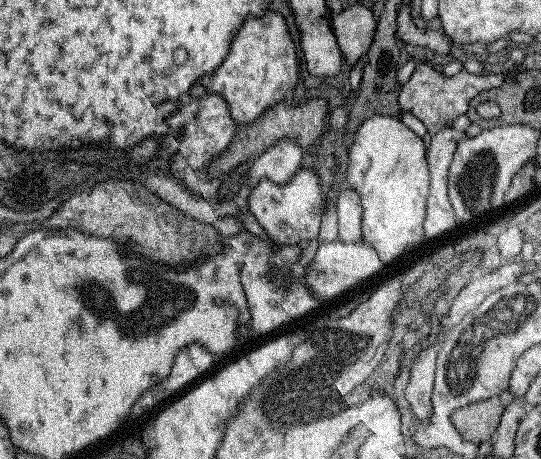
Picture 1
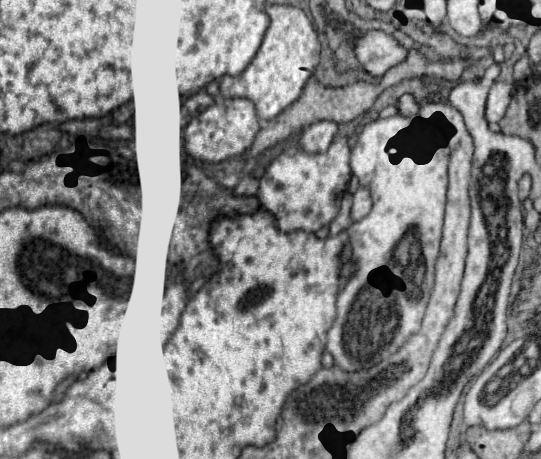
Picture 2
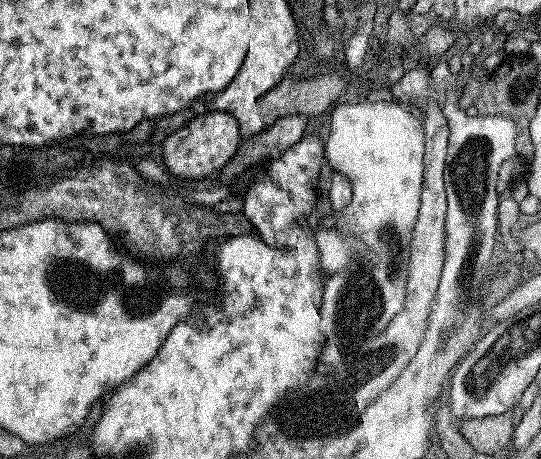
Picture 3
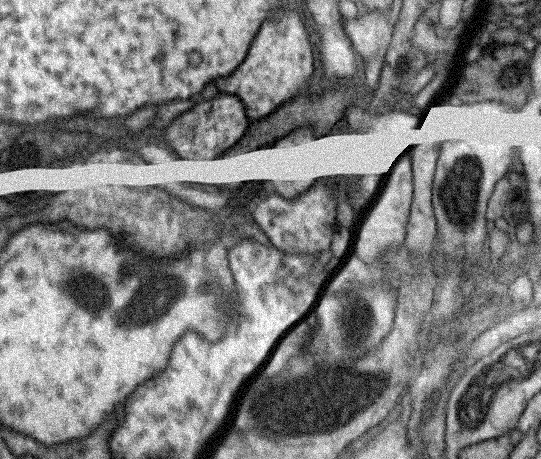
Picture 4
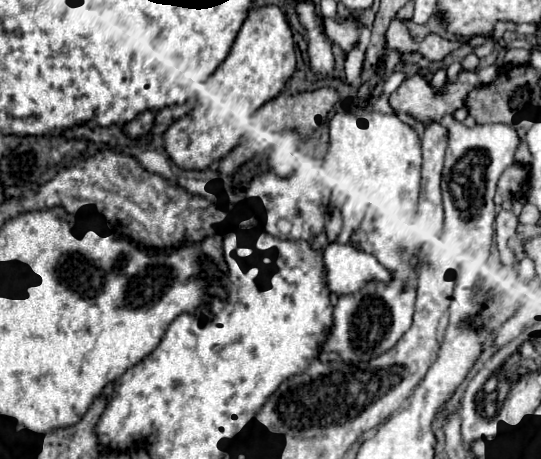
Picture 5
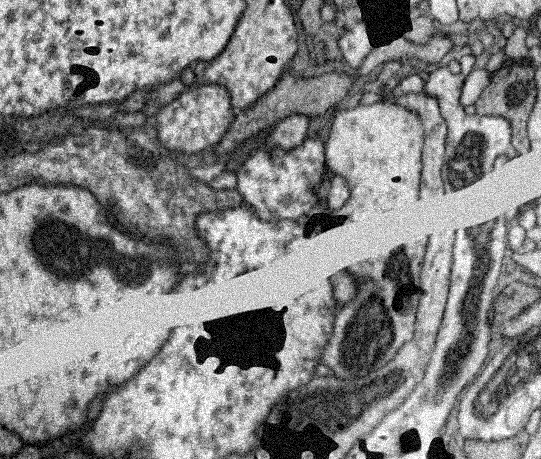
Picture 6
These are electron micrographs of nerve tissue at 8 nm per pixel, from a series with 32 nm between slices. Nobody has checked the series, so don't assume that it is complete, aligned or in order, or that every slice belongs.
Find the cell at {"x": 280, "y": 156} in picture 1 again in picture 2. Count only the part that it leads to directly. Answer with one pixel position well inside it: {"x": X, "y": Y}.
{"x": 319, "y": 136}

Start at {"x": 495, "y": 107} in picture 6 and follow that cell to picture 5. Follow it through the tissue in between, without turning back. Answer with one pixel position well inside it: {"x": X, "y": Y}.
{"x": 514, "y": 99}

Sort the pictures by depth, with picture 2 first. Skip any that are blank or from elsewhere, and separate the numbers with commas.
2, 6, 3, 5, 4, 1

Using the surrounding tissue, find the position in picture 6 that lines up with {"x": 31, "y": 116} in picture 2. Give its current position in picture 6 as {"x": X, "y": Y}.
{"x": 46, "y": 101}

